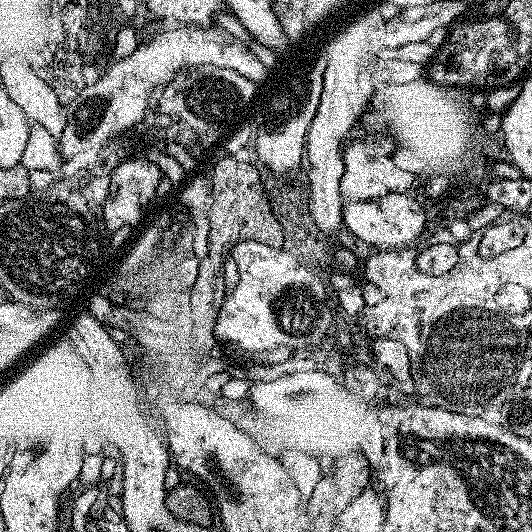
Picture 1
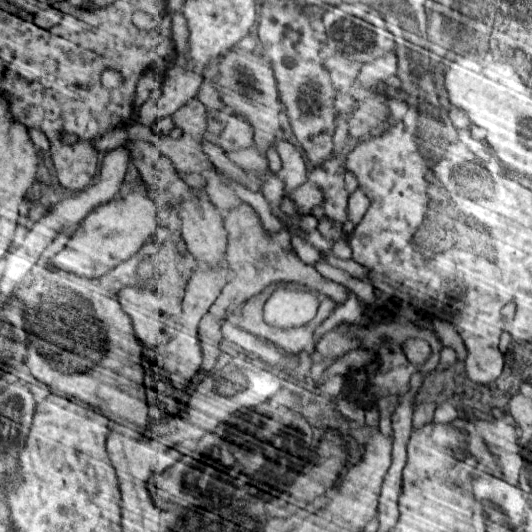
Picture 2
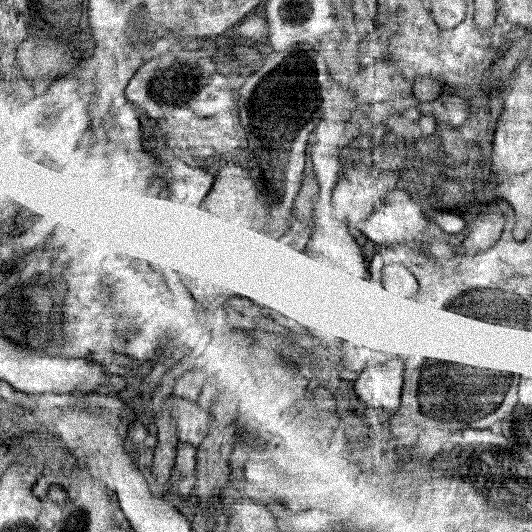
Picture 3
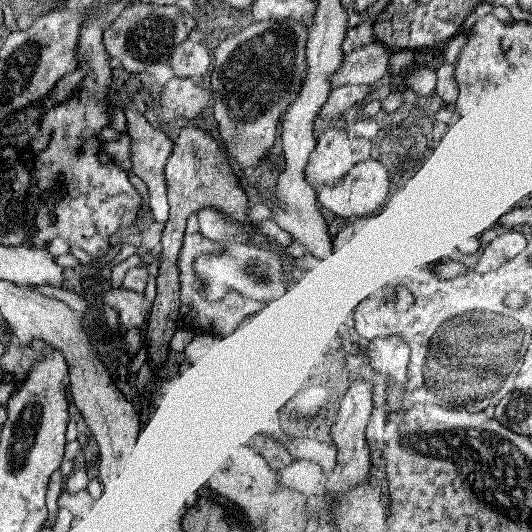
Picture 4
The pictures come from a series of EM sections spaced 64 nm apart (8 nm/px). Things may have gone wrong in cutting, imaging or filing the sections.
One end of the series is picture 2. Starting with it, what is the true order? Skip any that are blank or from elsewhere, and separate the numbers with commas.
2, 3, 4, 1

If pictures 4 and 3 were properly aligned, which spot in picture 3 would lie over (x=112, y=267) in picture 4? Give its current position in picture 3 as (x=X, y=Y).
(x=161, y=372)

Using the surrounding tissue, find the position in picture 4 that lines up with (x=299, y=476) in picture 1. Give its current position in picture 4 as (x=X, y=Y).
(x=310, y=488)

